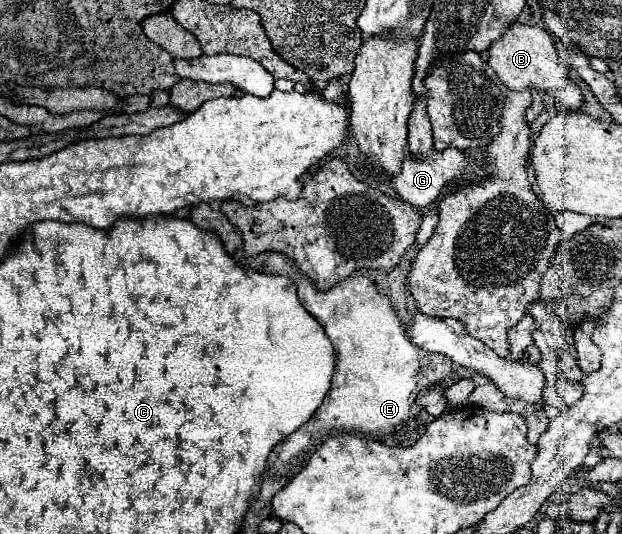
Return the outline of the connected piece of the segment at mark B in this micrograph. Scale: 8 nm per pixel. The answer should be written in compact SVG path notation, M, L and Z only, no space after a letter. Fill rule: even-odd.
M511 22L503 36L487 48L487 64L497 72L499 80L511 88L511 90L523 90L523 88L535 88L541 92L547 92L555 98L559 98L565 106L579 108L583 104L581 90L575 82L567 78L565 68L559 62L557 50L545 30L539 26L529 26L521 22Z

